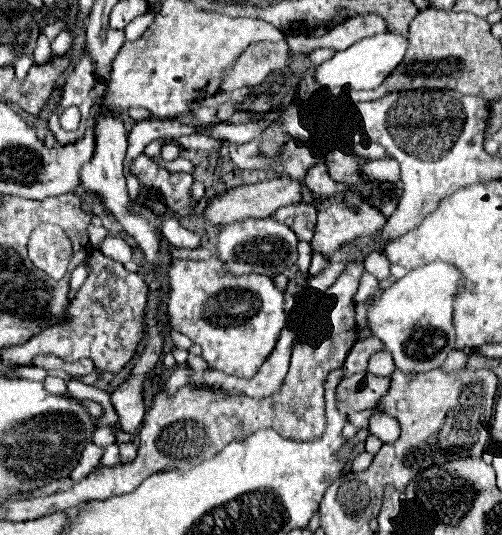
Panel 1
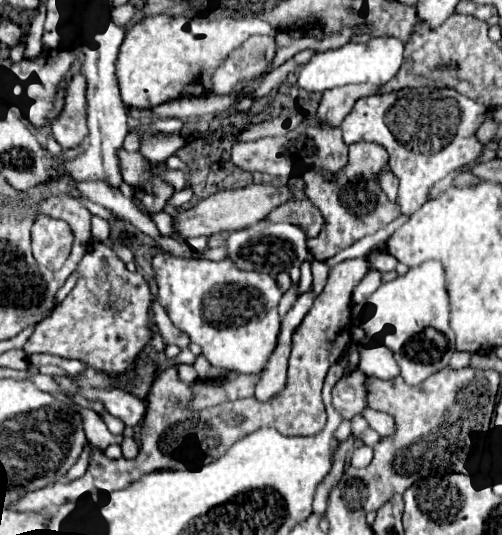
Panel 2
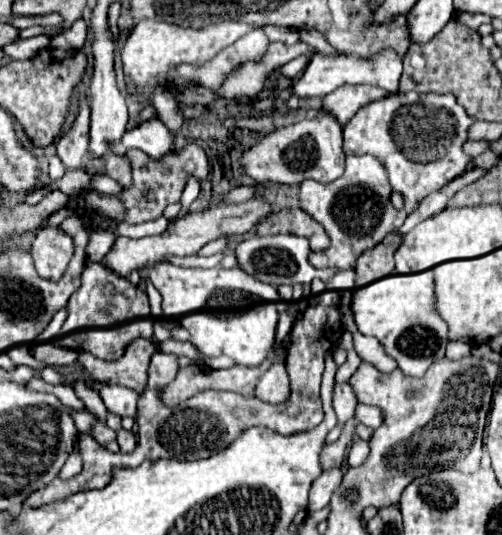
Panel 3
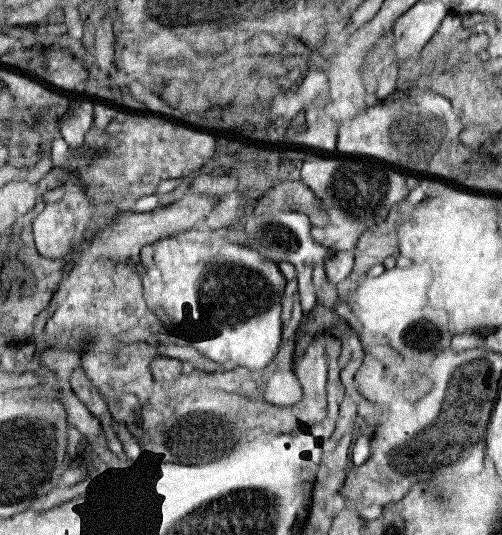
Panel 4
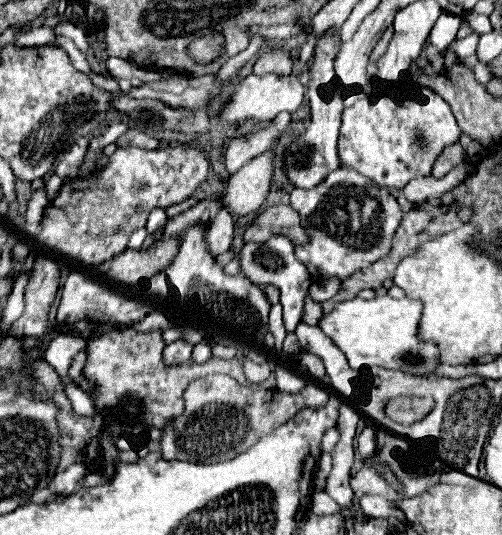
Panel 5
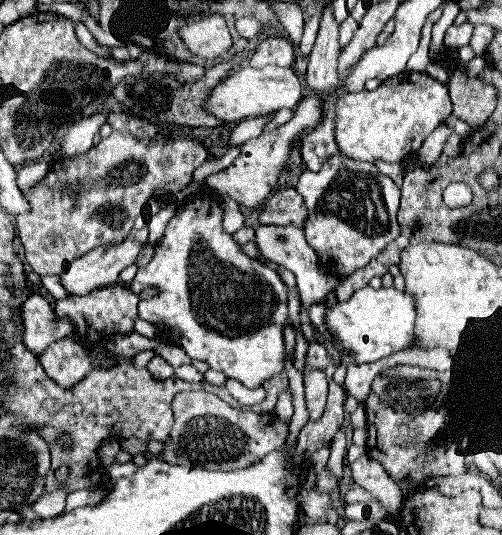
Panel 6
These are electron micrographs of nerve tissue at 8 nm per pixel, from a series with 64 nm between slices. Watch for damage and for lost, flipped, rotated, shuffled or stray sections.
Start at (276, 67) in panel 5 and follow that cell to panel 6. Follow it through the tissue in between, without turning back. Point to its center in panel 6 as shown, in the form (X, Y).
(277, 52)

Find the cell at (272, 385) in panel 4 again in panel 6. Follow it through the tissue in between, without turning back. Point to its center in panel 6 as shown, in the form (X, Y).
(285, 410)

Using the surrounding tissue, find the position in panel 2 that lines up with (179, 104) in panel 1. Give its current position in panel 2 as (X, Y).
(181, 106)

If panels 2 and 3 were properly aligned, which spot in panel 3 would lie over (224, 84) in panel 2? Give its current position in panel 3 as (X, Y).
(223, 87)

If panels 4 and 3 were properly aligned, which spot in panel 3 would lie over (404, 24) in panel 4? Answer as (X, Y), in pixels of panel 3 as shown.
(408, 20)

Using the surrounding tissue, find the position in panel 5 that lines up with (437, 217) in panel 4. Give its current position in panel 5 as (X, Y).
(435, 250)

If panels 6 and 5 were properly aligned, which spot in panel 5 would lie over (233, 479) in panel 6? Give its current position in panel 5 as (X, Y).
(238, 472)

